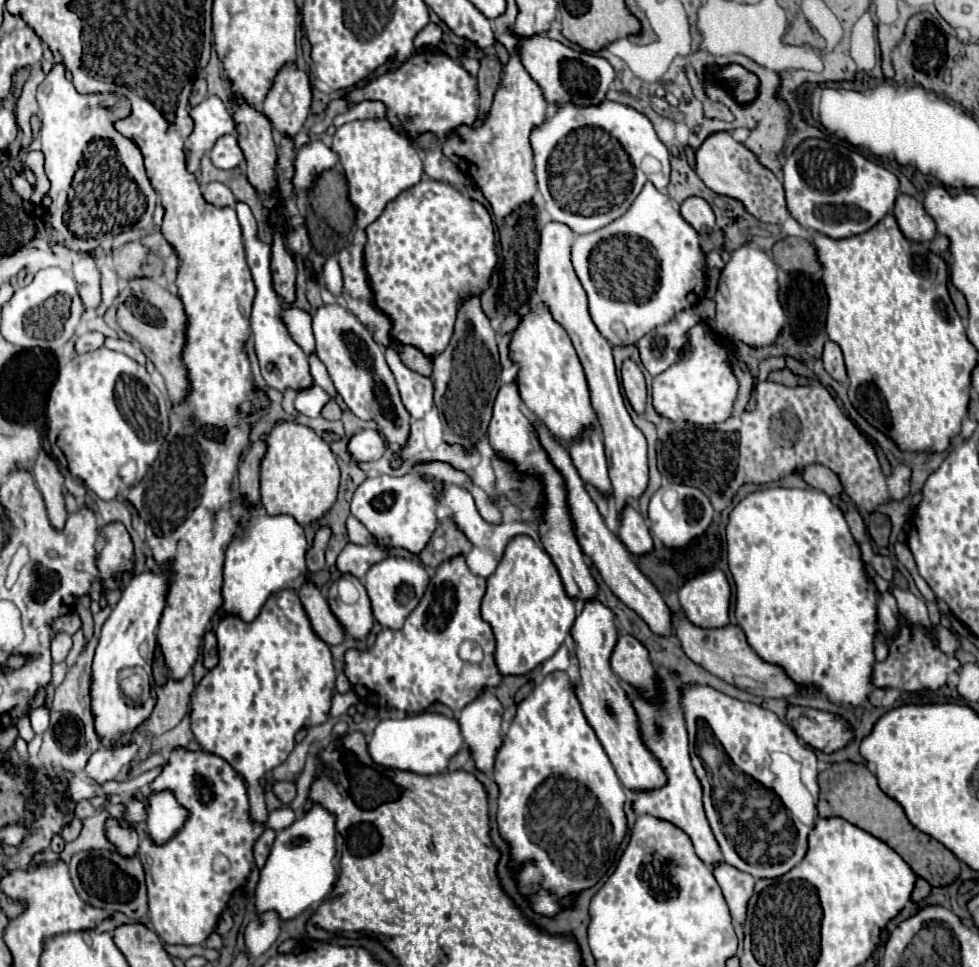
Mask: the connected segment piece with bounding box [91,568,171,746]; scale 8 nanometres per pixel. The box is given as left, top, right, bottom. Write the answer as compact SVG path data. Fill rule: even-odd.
M167 568L133 576L121 594L121 600L117 602L111 616L103 624L91 670L91 712L97 738L101 742L111 742L111 746L119 744L123 736L135 732L149 718L155 706L153 698L145 698L141 706L131 706L121 694L119 672L125 666L137 666L137 664L147 666L149 662L153 662L153 652L157 646L155 630L165 606L169 576L171 572Z

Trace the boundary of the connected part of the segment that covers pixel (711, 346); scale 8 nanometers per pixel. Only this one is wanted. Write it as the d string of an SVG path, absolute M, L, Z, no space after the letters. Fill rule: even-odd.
M705 322L689 328L687 342L691 346L691 354L683 356L681 352L681 360L653 378L653 408L661 418L669 420L687 420L703 426L719 424L733 416L739 390L739 382L731 370L731 350L717 340Z

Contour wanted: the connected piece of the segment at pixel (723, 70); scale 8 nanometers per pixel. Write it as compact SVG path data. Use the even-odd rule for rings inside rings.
M739 64L711 66L709 70L705 70L705 80L721 82L721 86L725 86L729 94L733 94L739 106L751 104L759 94L759 78Z

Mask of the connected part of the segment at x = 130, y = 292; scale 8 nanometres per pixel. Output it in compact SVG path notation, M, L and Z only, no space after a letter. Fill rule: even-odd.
M133 278L129 280L129 286L123 288L117 296L117 324L141 344L143 354L163 374L169 400L173 404L181 402L189 392L187 372L181 362L181 350L185 344L185 326L187 326L187 316L181 300L175 294L161 288L151 278Z

